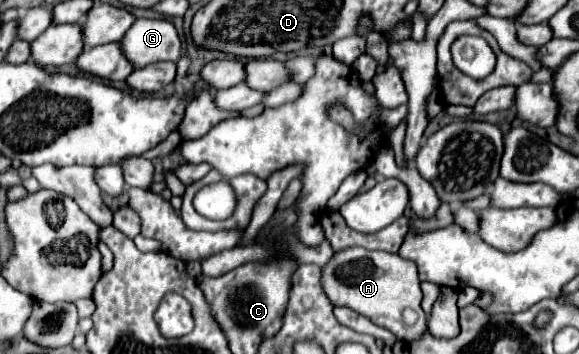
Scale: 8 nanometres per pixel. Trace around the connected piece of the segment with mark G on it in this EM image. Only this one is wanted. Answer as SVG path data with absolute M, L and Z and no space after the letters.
M140 18L120 44L128 60L134 62L134 68L144 68L160 60L178 62L182 54L178 30L164 18Z

